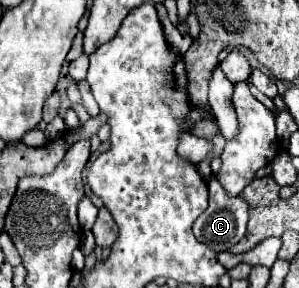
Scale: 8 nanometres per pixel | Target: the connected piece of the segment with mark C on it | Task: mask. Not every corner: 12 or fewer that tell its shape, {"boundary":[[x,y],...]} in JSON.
{"boundary":[[208,181],[210,205],[194,223],[194,237],[212,251],[236,245],[248,205]]}

